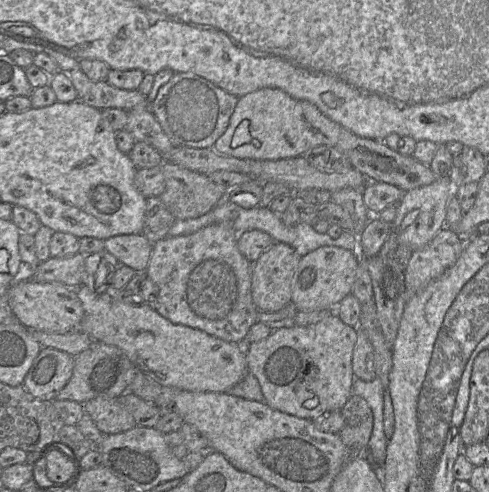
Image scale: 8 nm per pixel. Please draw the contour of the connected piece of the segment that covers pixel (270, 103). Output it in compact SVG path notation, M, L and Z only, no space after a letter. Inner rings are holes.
M264 87L239 97L229 125L224 134L216 140L213 149L217 153L239 159L281 160L298 157L316 146L333 147L343 153L352 167L361 172L369 182L390 184L404 192L429 185L437 179L428 165L413 156L404 156L392 150L383 141L355 135L323 114L314 104L295 99L278 88Z

